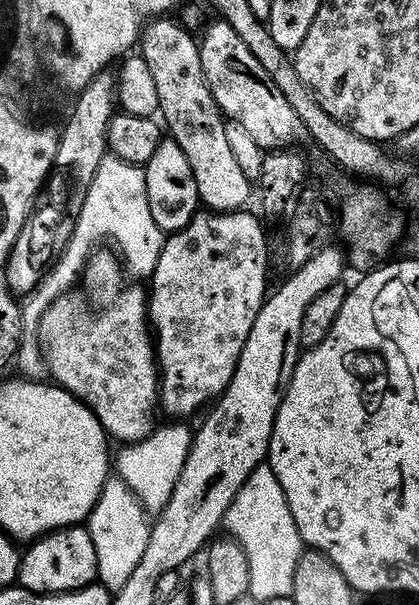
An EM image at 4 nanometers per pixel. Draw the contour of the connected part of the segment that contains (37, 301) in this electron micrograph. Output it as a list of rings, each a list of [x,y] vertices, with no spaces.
[[[111,154],[105,155],[104,161],[98,166],[98,174],[94,174],[86,190],[80,213],[74,217],[70,238],[59,249],[51,267],[41,275],[40,283],[23,297],[22,320],[25,325],[40,323],[40,315],[57,298],[65,295],[71,289],[68,288],[71,284],[75,285],[79,281],[88,257],[108,239],[112,239],[111,247],[118,253],[127,275],[132,278],[151,277],[154,266],[158,266],[158,254],[162,254],[166,239],[165,232],[150,214],[143,167]]]

